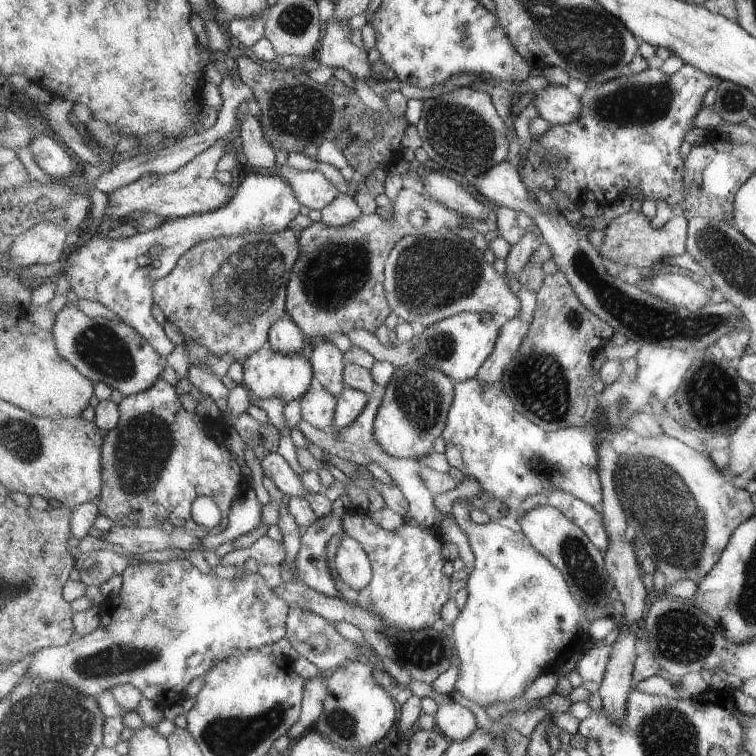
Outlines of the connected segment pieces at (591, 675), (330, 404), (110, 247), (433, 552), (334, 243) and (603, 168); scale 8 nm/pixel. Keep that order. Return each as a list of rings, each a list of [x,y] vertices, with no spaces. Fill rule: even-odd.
[[[614,643],[603,646],[598,644],[585,653],[575,666],[580,678],[585,682],[597,682],[600,685],[605,678],[613,650]]]
[[[314,384],[303,398],[300,398],[305,421],[319,430],[332,431],[338,398],[322,386]]]
[[[250,173],[241,182],[241,188],[233,196],[233,200],[215,212],[169,219],[159,228],[119,240],[93,233],[79,250],[62,260],[64,267],[58,276],[69,276],[71,290],[78,298],[103,304],[121,321],[136,328],[159,354],[169,356],[176,346],[165,334],[163,325],[153,316],[156,281],[165,278],[177,266],[181,256],[199,242],[245,233],[275,234],[289,229],[291,220],[295,220],[301,212],[301,205],[295,188],[281,176],[274,173],[265,176]]]
[[[349,510],[343,516],[343,532],[335,534],[327,544],[327,562],[335,564],[335,558],[345,536],[354,538],[363,546],[373,567],[373,580],[363,590],[353,590],[347,582],[339,584],[340,597],[351,606],[363,606],[393,628],[419,632],[423,628],[435,627],[441,621],[442,608],[451,600],[451,578],[443,572],[447,560],[443,556],[445,540],[436,530],[411,526],[404,523],[395,530],[385,530],[375,524],[367,515],[366,510]]]
[[[401,189],[392,203],[392,218],[375,213],[360,215],[359,220],[342,227],[329,226],[322,220],[313,223],[299,238],[301,252],[289,280],[287,317],[316,342],[331,341],[333,334],[347,335],[355,329],[375,332],[393,312],[384,287],[385,268],[392,247],[410,233],[423,234],[443,228],[459,231],[469,226],[469,219],[411,189]],[[411,212],[423,212],[425,223],[412,227],[409,223]]]
[[[684,64],[671,75],[664,74],[659,69],[647,68],[639,73],[626,72],[606,83],[589,83],[585,94],[581,96],[583,102],[581,118],[571,124],[551,125],[543,134],[533,136],[526,157],[515,165],[523,178],[523,184],[529,188],[529,196],[537,200],[535,190],[544,190],[547,193],[561,190],[577,206],[581,207],[585,202],[594,201],[604,207],[621,198],[634,199],[629,190],[637,188],[642,195],[642,201],[665,200],[669,207],[681,205],[686,197],[685,163],[679,154],[679,149],[683,141],[687,141],[689,130],[695,128],[693,118],[699,114],[707,90],[711,90],[721,82],[721,78],[715,75],[705,74],[695,66]],[[545,152],[561,156],[565,166],[557,172],[547,170],[543,164]]]

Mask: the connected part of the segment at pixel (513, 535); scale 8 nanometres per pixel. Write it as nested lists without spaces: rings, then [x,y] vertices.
[[[464,497],[455,500],[450,514],[468,537],[475,558],[474,569],[470,570],[467,581],[469,600],[452,628],[460,659],[456,689],[471,702],[488,709],[491,704],[498,705],[521,696],[541,674],[552,672],[572,652],[582,652],[584,642],[591,639],[589,628],[592,620],[581,610],[577,602],[577,588],[573,588],[569,576],[537,552],[522,531],[501,526],[497,520],[483,525],[473,522],[467,508],[467,498]]]

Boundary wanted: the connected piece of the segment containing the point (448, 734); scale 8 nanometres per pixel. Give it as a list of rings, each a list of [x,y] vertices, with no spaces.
[[[445,697],[433,717],[435,728],[453,743],[467,740],[477,730],[475,714],[451,697]]]

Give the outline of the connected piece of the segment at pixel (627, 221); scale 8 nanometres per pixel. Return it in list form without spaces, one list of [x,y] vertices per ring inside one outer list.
[[[630,210],[606,225],[605,237],[599,250],[606,262],[646,271],[653,262],[659,262],[663,256],[676,256],[687,252],[689,224],[690,220],[683,214],[671,218],[660,229],[653,229],[649,216],[645,216],[641,211]]]

